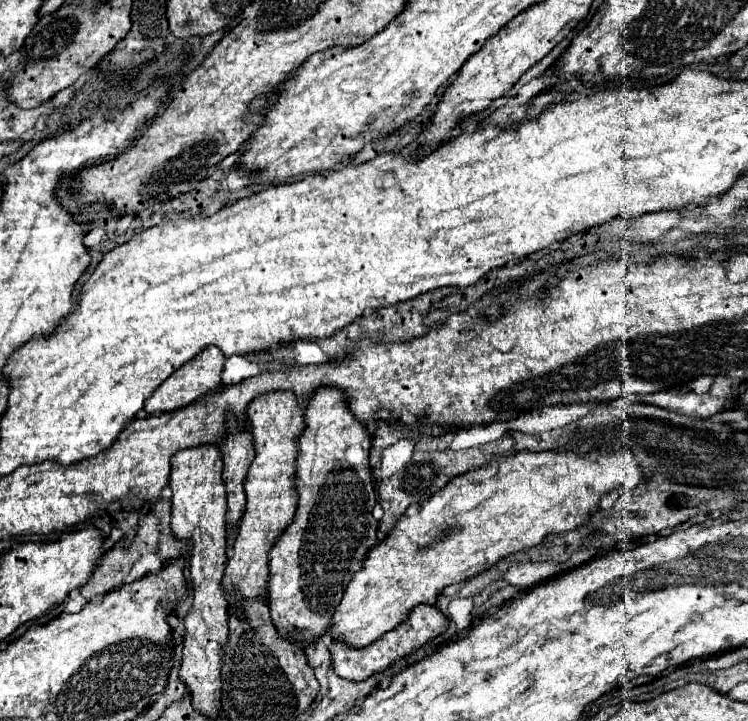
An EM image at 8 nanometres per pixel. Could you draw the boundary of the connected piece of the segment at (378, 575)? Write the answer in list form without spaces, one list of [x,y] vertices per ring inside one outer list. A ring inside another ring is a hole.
[[[528,450],[524,454],[494,456],[486,466],[468,470],[466,474],[460,474],[460,478],[452,478],[438,494],[432,494],[426,502],[408,506],[390,534],[368,550],[362,568],[354,572],[354,578],[346,586],[342,602],[334,610],[332,624],[326,632],[334,642],[342,642],[350,648],[364,648],[378,640],[382,634],[400,626],[418,604],[436,604],[436,598],[446,586],[464,582],[478,572],[492,568],[500,558],[508,554],[540,544],[548,534],[574,530],[592,518],[604,494],[620,486],[634,490],[642,482],[644,470],[636,462],[632,450],[594,450],[594,454],[570,454],[570,450]]]

